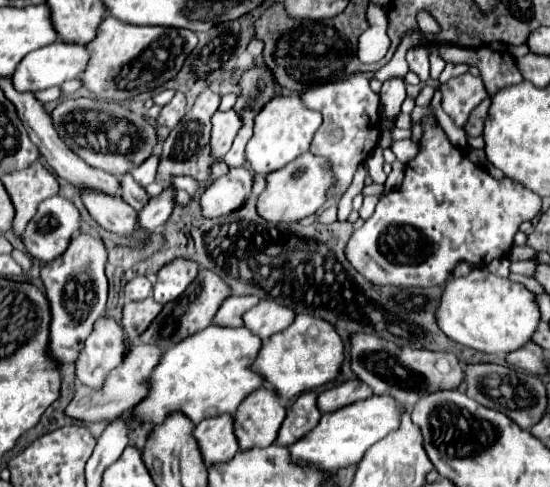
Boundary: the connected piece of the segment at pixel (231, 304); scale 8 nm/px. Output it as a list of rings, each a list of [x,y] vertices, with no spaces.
[[[254,295],[248,297],[226,297],[222,307],[214,315],[214,323],[222,327],[242,327],[242,313],[254,307],[260,299]]]

